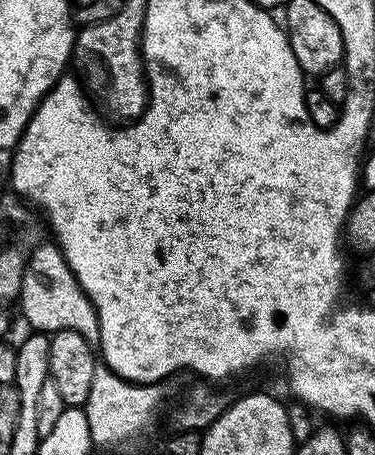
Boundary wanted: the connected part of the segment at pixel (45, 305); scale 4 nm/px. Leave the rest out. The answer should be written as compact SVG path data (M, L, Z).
M39 243L29 253L28 267L22 279L22 316L31 325L35 332L53 334L60 330L76 330L84 334L84 338L97 341L98 315L92 306L92 302L84 294L84 290L78 285L78 280L72 274L68 262L59 250L57 243Z

